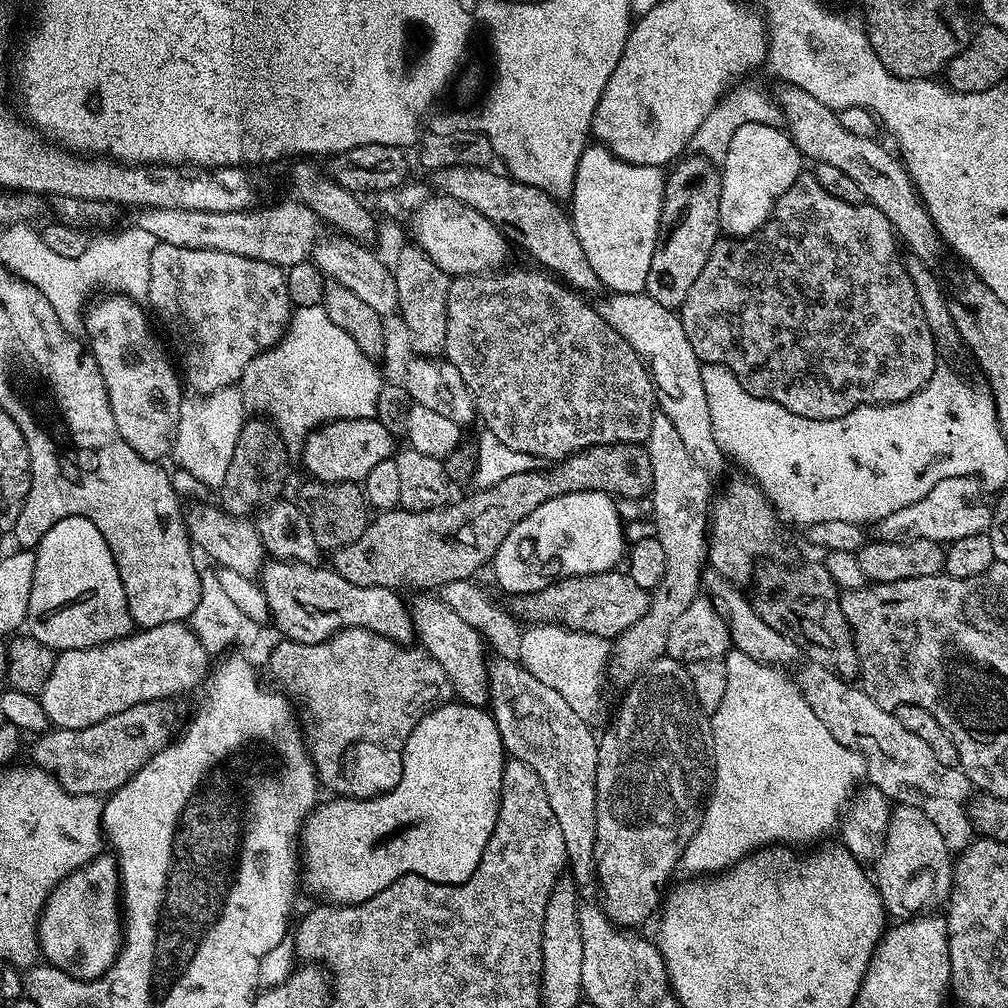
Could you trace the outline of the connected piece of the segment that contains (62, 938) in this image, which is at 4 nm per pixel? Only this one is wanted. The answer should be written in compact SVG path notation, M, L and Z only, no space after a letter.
M115 855L95 856L89 864L75 868L64 880L56 883L44 902L44 909L40 911L40 918L36 925L36 938L40 942L39 955L53 968L62 970L74 978L96 980L102 974L106 974L106 970L110 970L124 943L122 885Z

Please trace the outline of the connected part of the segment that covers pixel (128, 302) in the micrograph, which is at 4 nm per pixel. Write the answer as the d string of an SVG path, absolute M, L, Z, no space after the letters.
M104 294L100 298L97 304L87 305L82 317L82 332L92 339L90 351L104 376L118 434L122 434L142 458L163 461L163 456L167 457L172 451L178 430L182 380L177 365L170 356L168 361L165 345L152 337L152 328L144 317L145 309L137 301L115 294Z

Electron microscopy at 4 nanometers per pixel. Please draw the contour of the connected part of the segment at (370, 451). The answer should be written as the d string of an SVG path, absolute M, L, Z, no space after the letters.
M375 416L370 418L346 418L330 420L315 428L304 440L304 468L313 481L321 484L334 482L363 482L366 474L378 466L378 462L393 459L397 437Z

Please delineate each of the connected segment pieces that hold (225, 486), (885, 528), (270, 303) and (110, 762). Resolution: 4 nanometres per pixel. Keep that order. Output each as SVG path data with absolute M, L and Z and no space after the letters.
M263 418L245 419L225 481L218 489L219 507L232 516L251 517L257 510L263 510L281 495L284 479L288 476L289 445L285 444L276 425Z
M959 476L958 478L942 478L926 498L918 498L918 502L910 502L910 506L902 506L900 510L894 510L892 514L886 514L881 520L875 521L875 535L886 542L906 542L926 538L930 542L938 542L942 545L953 544L958 538L966 538L969 534L987 532L992 526L993 505L988 504L986 489L975 476Z
M157 242L154 246L154 254L150 254L150 290L148 291L147 307L156 311L156 316L160 319L160 324L164 327L164 332L168 335L167 343L176 347L175 359L178 361L179 371L182 373L182 380L188 384L193 393L208 395L212 391L231 388L242 378L246 366L258 354L262 354L268 348L273 348L276 343L284 337L284 330L288 326L288 321L292 318L294 307L290 294L287 293L287 278L285 269L270 262L258 261L254 258L243 257L240 254L226 253L224 250L214 249L187 249L186 246L172 246Z
M155 700L138 706L130 706L130 710L122 710L110 718L102 718L102 722L94 722L85 728L70 730L53 727L43 734L37 735L32 744L31 763L48 773L74 796L98 796L116 792L128 779L154 754L158 754L170 742L168 724L176 720L176 712L168 700Z

